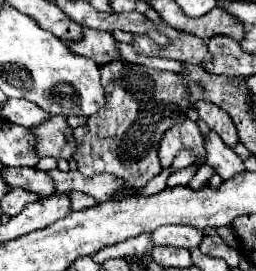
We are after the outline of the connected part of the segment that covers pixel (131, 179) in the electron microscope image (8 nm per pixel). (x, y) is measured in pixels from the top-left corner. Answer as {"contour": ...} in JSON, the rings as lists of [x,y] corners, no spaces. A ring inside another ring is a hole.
{"contour":[[[113,60],[101,66],[101,86],[105,90],[105,106],[97,116],[87,118],[85,126],[73,128],[73,138],[77,142],[73,160],[77,162],[77,170],[85,176],[113,174],[133,188],[143,188],[161,172],[157,144],[165,128],[187,118],[189,90],[185,88],[185,80],[175,72]]]}

